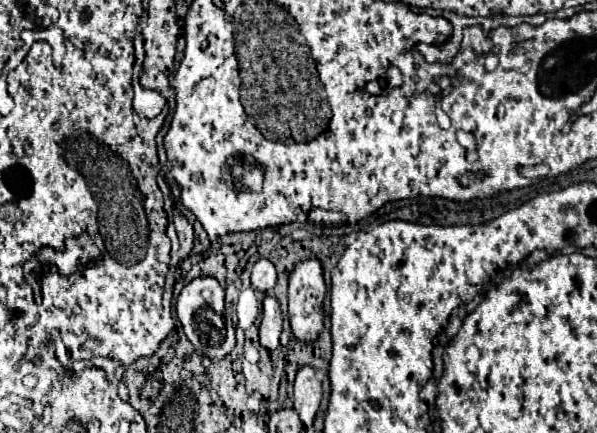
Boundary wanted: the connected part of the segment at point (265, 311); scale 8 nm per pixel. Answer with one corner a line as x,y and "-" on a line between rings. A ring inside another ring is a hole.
266,296
262,302
262,322
260,322
260,344
268,350
280,346
282,334
282,310
274,296

